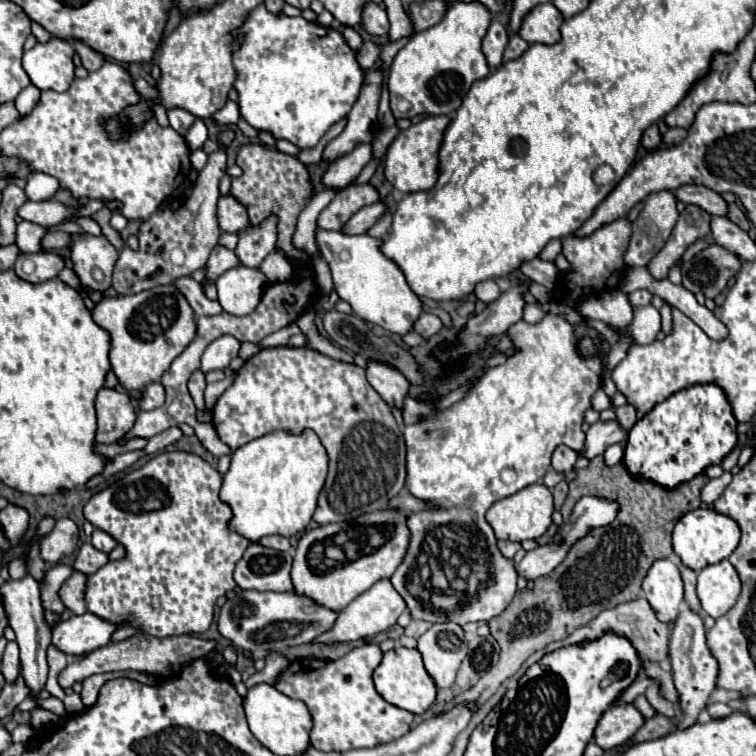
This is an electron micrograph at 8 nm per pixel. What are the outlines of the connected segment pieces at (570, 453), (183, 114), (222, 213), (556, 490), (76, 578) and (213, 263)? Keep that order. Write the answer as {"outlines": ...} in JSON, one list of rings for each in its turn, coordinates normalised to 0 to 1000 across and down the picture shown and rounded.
{"outlines":[[[[738,590],[733,595],[733,601],[730,601],[730,619],[735,624],[754,624],[759,619],[759,614],[762,614],[762,606],[765,606],[765,601],[757,593]]],[[[230,143],[230,146],[222,146],[222,156],[225,156],[225,167],[235,175],[235,177],[246,177],[249,169],[257,164],[257,153],[249,151],[246,146],[238,146],[238,143]]],[[[307,257],[291,259],[288,265],[288,296],[296,307],[320,307],[328,299],[328,280],[323,278],[320,267],[312,267]]],[[[749,635],[738,638],[738,640],[730,646],[730,653],[733,653],[733,669],[735,669],[735,675],[741,675],[743,664],[746,664],[749,656],[751,656],[751,638],[749,638]]],[[[98,757],[79,778],[79,791],[85,794],[87,804],[93,804],[93,810],[101,815],[106,815],[114,807],[111,778],[114,778],[114,762],[106,757]]],[[[286,325],[283,331],[280,331],[280,336],[278,336],[278,341],[275,341],[275,362],[272,362],[272,368],[275,370],[286,370],[294,360],[299,360],[302,354],[310,354],[310,352],[315,352],[317,349],[317,344],[315,344],[315,339],[307,333],[307,331],[302,331],[302,328],[296,328],[296,325]]]]}

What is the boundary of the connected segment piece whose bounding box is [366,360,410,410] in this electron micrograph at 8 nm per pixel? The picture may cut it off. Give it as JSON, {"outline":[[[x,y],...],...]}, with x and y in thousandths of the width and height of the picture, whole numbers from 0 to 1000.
{"outline":[[[487,476],[484,497],[487,497],[487,505],[492,508],[492,513],[505,524],[505,529],[513,537],[532,542],[542,505],[526,489],[516,487],[511,481],[503,481],[497,476]]]}

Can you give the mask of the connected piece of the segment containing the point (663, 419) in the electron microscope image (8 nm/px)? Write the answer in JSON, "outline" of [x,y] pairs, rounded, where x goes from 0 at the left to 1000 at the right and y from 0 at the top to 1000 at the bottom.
{"outline":[[[918,508],[905,516],[892,519],[878,532],[868,534],[849,556],[839,561],[839,566],[831,574],[825,614],[841,632],[860,632],[862,638],[878,643],[878,646],[894,646],[897,640],[918,632],[921,627],[929,627],[931,619],[942,614],[952,614],[974,590],[976,574],[974,574],[974,553],[968,548],[968,537],[958,521],[958,516],[947,508]]]}

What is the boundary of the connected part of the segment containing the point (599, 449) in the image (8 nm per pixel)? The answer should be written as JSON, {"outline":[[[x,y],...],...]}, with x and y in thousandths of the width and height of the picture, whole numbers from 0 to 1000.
{"outline":[[[815,556],[807,558],[786,558],[780,563],[780,569],[775,571],[775,585],[772,585],[772,595],[767,598],[767,603],[783,608],[794,601],[799,601],[799,595],[815,585],[828,582],[828,571],[817,563]]]}

